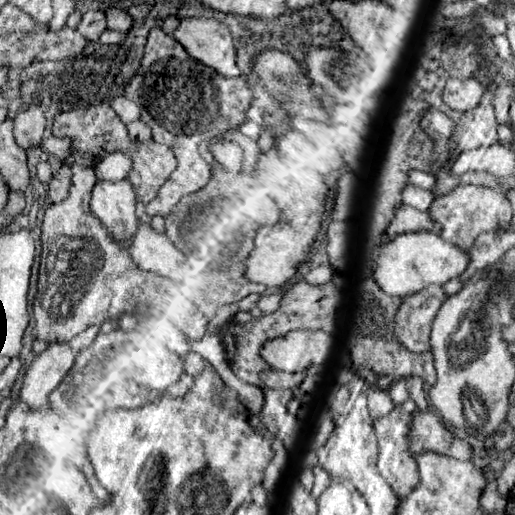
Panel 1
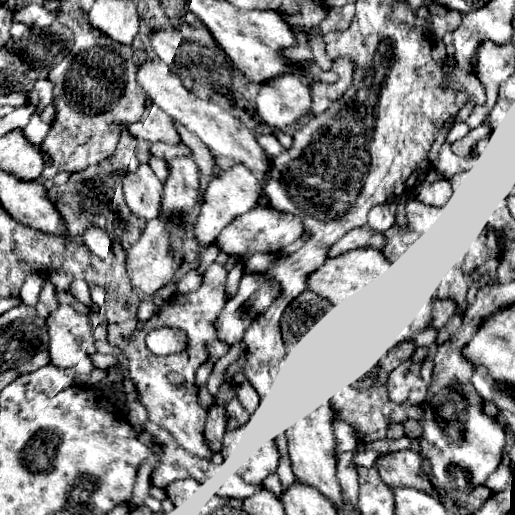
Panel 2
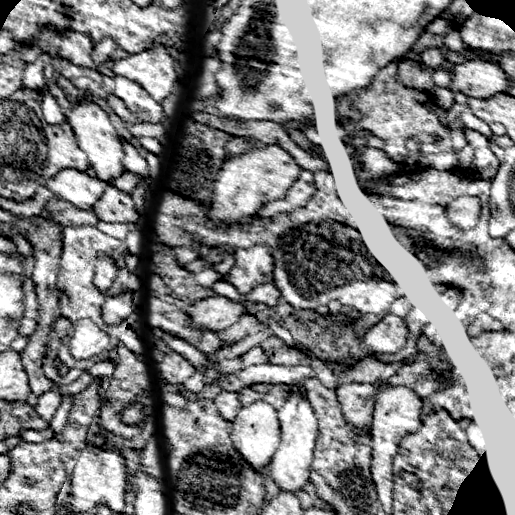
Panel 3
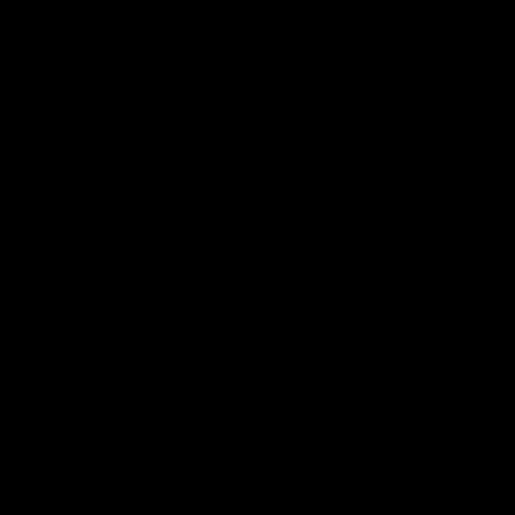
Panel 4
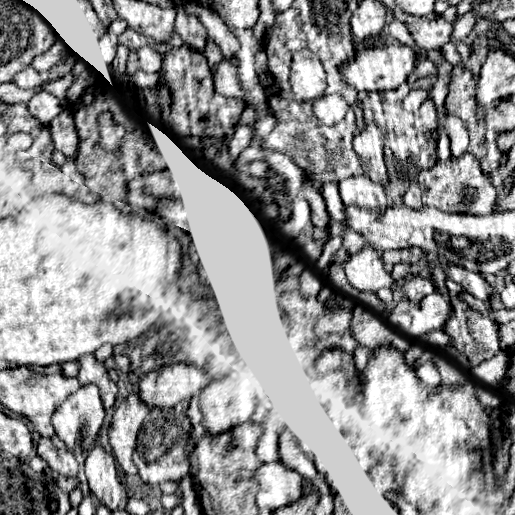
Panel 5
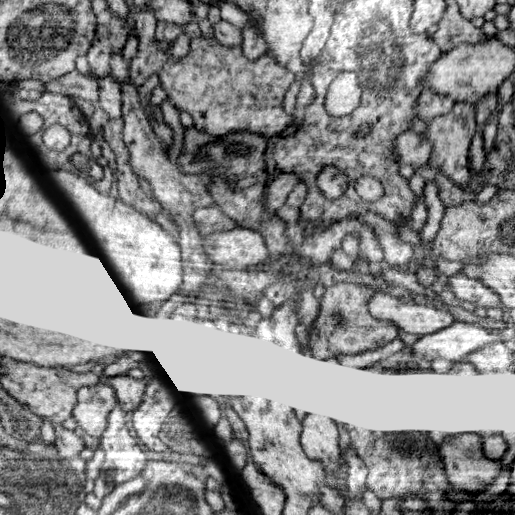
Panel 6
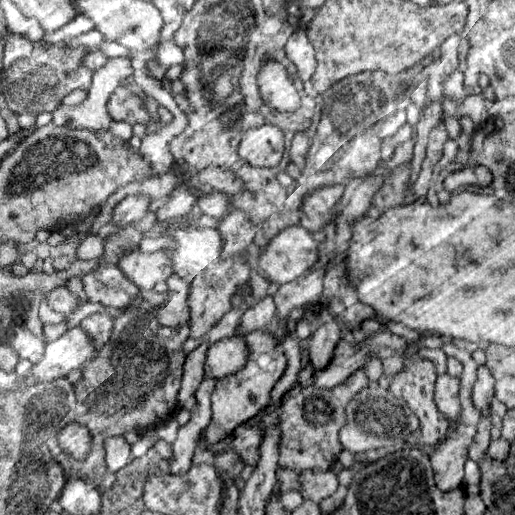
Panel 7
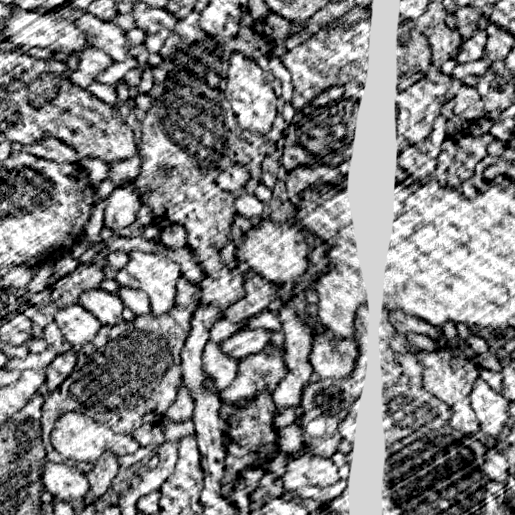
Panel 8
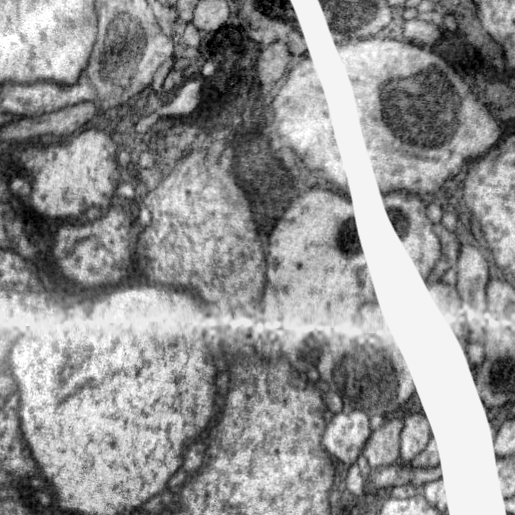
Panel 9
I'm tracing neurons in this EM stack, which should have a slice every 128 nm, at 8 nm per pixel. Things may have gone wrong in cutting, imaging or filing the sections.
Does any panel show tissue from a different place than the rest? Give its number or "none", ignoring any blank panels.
9

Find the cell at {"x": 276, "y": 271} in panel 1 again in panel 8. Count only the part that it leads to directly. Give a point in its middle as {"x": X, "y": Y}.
{"x": 105, "y": 307}

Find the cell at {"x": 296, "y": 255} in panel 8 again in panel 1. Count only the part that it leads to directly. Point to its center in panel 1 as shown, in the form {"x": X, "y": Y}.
{"x": 413, "y": 260}

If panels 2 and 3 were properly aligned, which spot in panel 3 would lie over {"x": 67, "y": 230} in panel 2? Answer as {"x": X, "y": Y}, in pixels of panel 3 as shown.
{"x": 111, "y": 394}

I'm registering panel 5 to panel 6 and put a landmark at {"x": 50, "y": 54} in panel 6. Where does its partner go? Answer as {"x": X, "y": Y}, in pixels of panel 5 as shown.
{"x": 6, "y": 57}

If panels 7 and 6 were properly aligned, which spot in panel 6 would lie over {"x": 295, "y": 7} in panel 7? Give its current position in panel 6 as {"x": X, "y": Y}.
{"x": 314, "y": 58}

